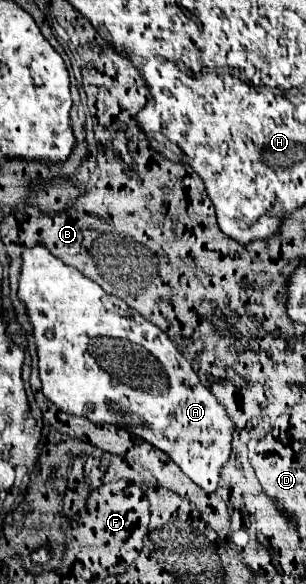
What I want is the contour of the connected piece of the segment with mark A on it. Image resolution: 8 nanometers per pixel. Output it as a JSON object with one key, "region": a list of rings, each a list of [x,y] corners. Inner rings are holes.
{"region":[[[43,245],[25,249],[21,259],[17,297],[23,301],[33,325],[43,395],[69,415],[91,417],[97,425],[111,423],[145,439],[167,453],[177,467],[207,493],[215,491],[219,469],[231,453],[233,423],[211,391],[201,385],[191,363],[177,351],[173,341],[119,297],[107,295],[97,283],[83,277],[75,267],[65,265]]]}

